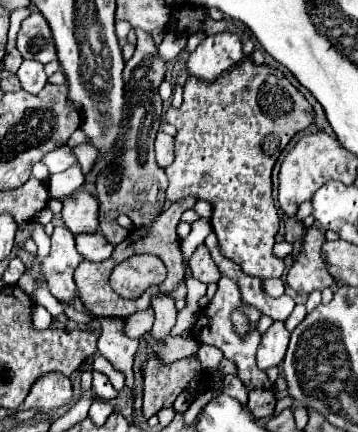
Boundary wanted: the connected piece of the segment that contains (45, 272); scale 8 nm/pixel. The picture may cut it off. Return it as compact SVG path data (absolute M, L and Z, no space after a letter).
M57 226L51 234L51 252L49 256L45 256L43 260L39 260L37 254L31 254L27 252L25 248L17 248L17 256L29 266L29 270L19 278L17 286L25 292L25 294L31 294L37 290L39 286L39 280L43 278L49 292L59 300L59 302L65 302L69 304L73 298L79 298L79 292L75 290L75 280L73 280L73 272L75 268L83 262L83 256L77 252L77 246L75 246L75 236L71 234L71 230L67 230L65 226Z

